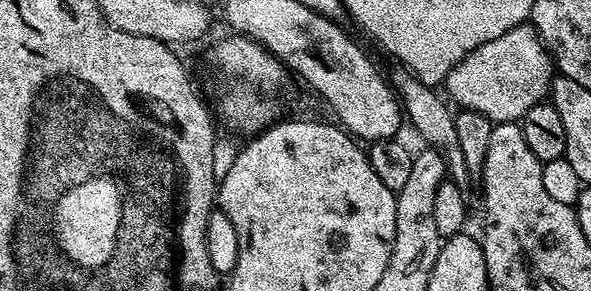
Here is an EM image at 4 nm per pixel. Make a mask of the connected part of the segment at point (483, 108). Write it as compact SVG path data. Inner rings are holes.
M527 22L469 52L450 69L444 89L459 109L471 108L495 122L518 122L532 106L551 95L555 79L556 65L550 52L538 37L537 28Z

